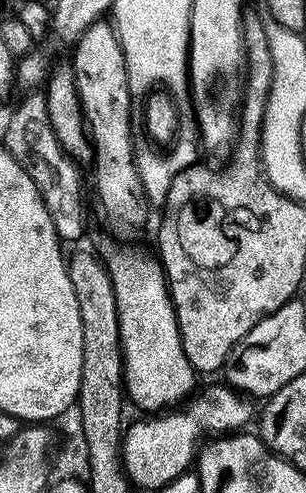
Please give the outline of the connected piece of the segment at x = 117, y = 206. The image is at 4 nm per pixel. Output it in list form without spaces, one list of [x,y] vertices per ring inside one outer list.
[[[99,19],[74,43],[71,67],[75,75],[83,121],[93,147],[95,166],[95,194],[103,209],[103,218],[113,229],[131,234],[147,222],[149,205],[143,191],[141,177],[135,166],[136,143],[131,143],[131,101],[128,72],[124,52],[114,25]]]

